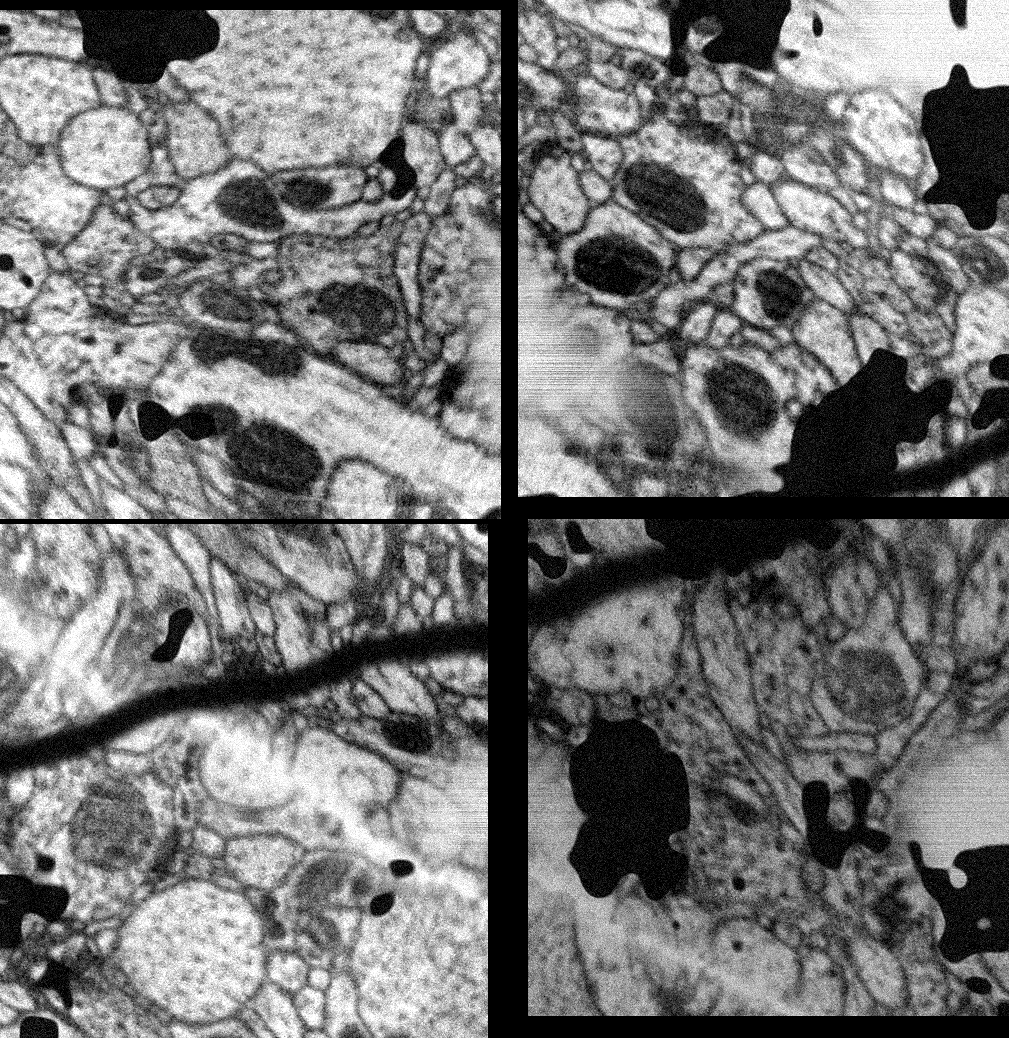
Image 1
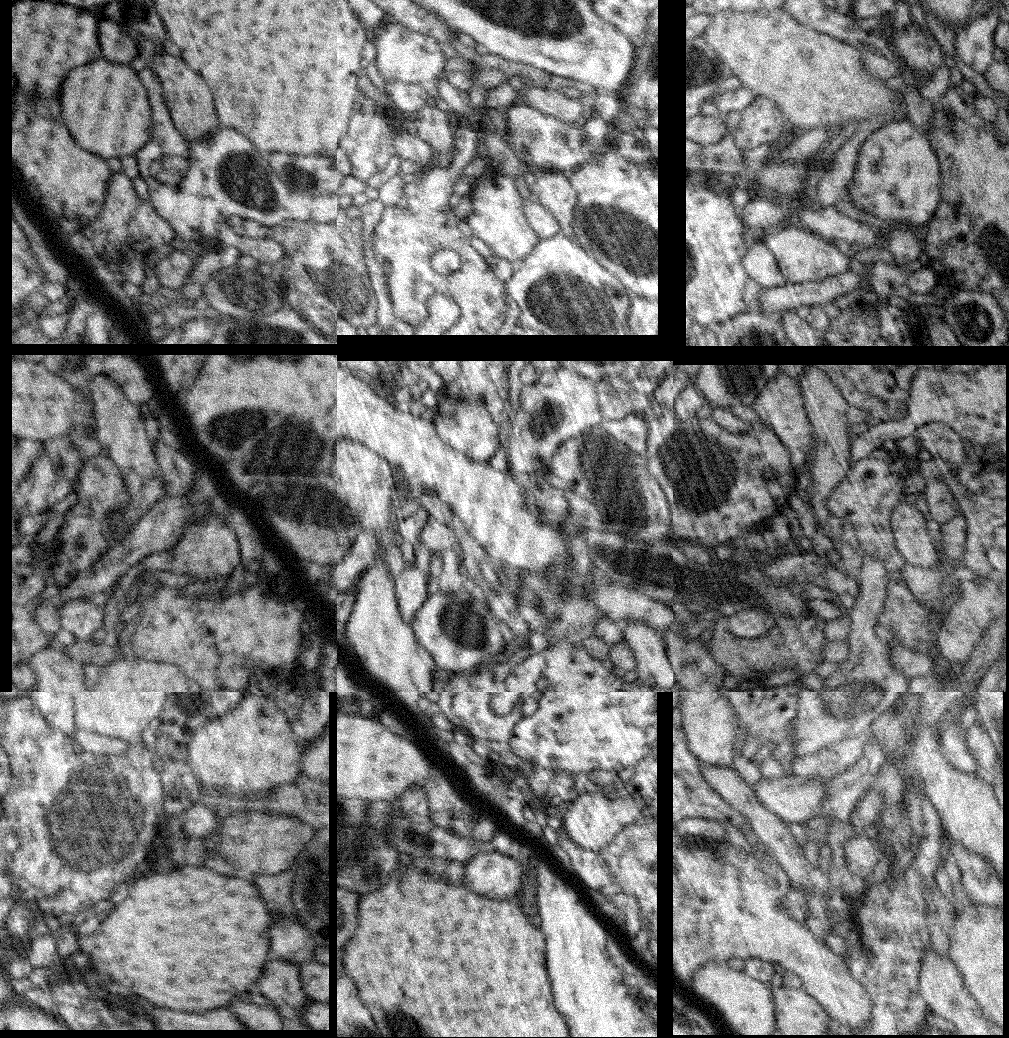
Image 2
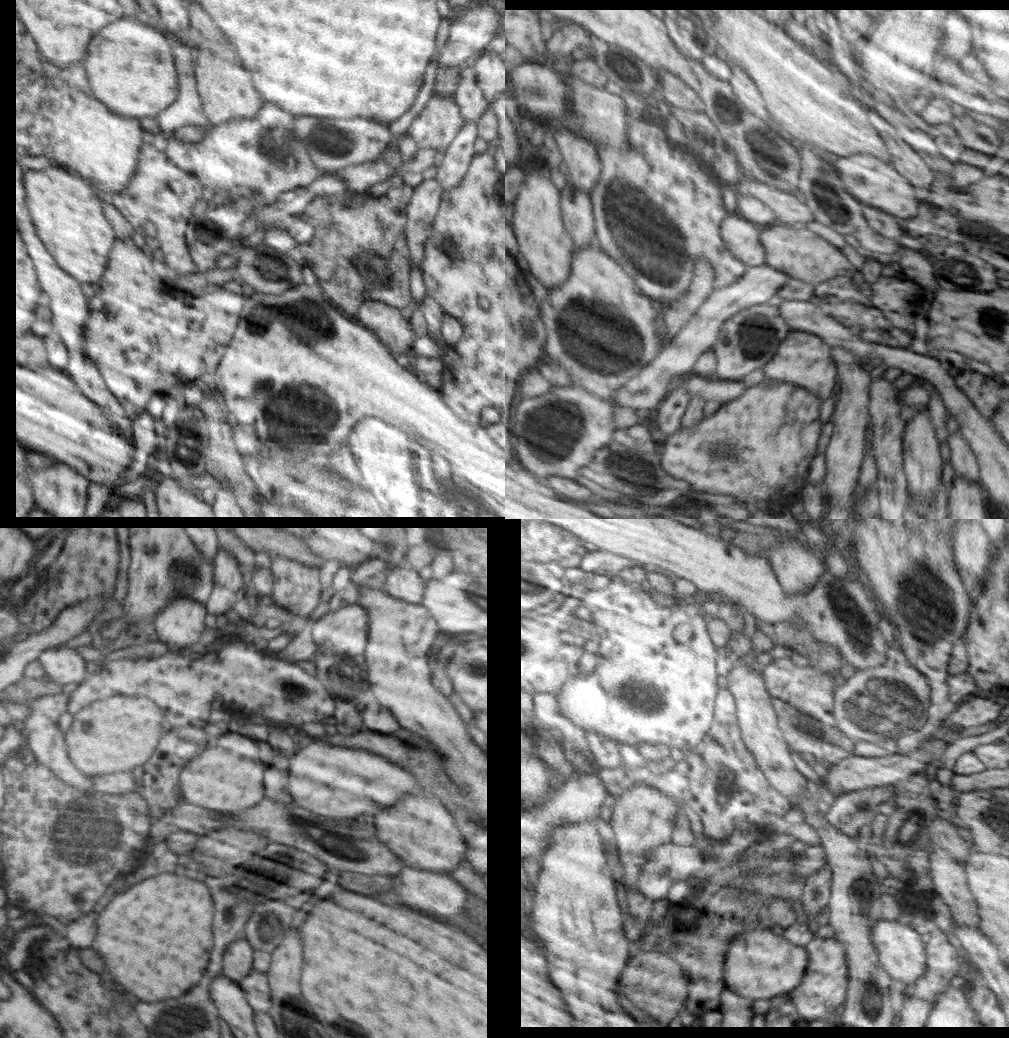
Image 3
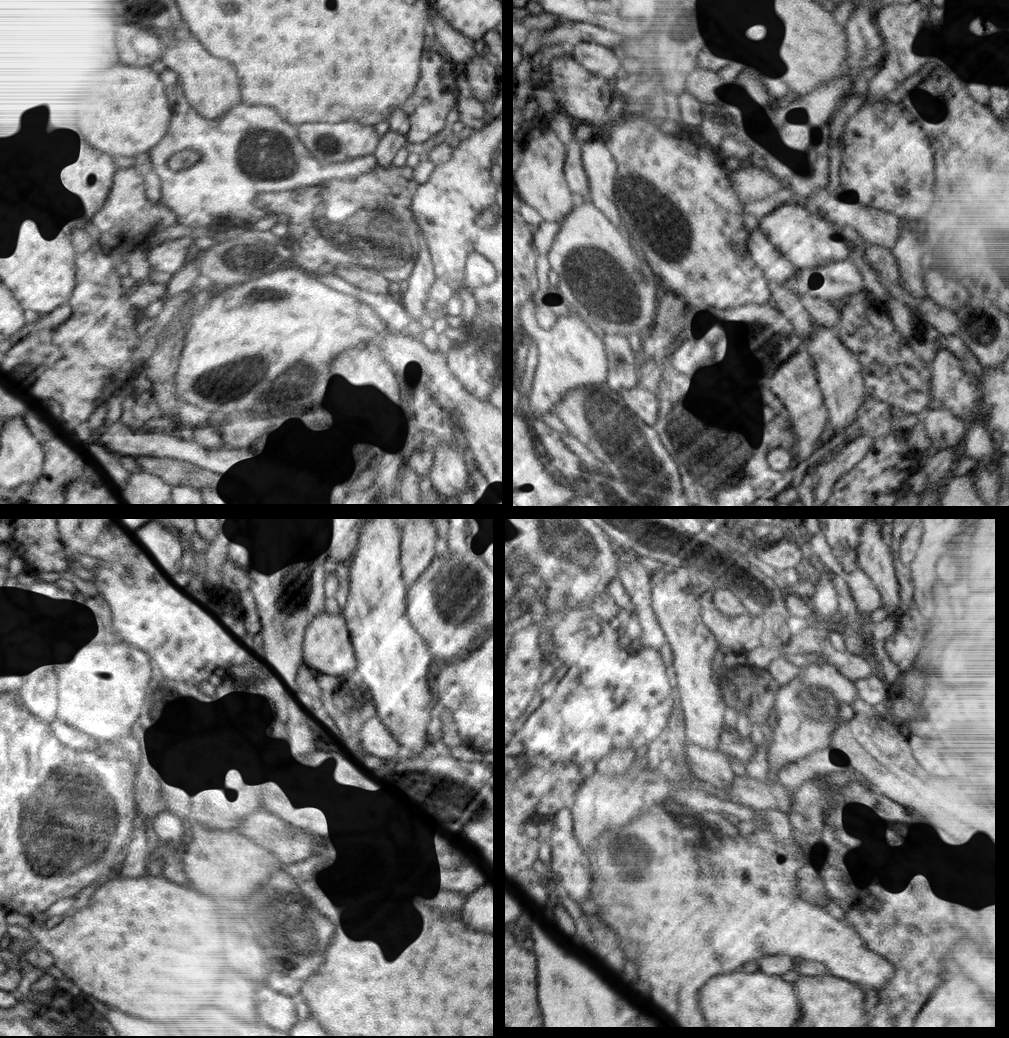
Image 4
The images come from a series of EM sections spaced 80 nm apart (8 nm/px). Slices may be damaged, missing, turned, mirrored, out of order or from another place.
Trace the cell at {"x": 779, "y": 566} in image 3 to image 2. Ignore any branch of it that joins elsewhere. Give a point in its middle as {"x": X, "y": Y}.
{"x": 751, "y": 622}

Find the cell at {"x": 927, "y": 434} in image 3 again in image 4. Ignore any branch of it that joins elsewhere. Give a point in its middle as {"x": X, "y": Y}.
{"x": 873, "y": 556}

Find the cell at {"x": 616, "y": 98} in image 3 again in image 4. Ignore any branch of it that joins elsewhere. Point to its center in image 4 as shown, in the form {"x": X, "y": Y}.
{"x": 587, "y": 98}

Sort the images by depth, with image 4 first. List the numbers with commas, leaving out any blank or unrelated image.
4, 2, 1, 3

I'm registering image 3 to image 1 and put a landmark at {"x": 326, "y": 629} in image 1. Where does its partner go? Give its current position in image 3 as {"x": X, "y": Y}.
{"x": 320, "y": 576}

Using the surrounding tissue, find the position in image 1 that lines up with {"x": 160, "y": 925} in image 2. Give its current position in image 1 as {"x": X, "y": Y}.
{"x": 170, "y": 937}

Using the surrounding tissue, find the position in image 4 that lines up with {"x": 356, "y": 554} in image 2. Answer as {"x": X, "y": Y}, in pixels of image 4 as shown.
{"x": 371, "y": 498}

